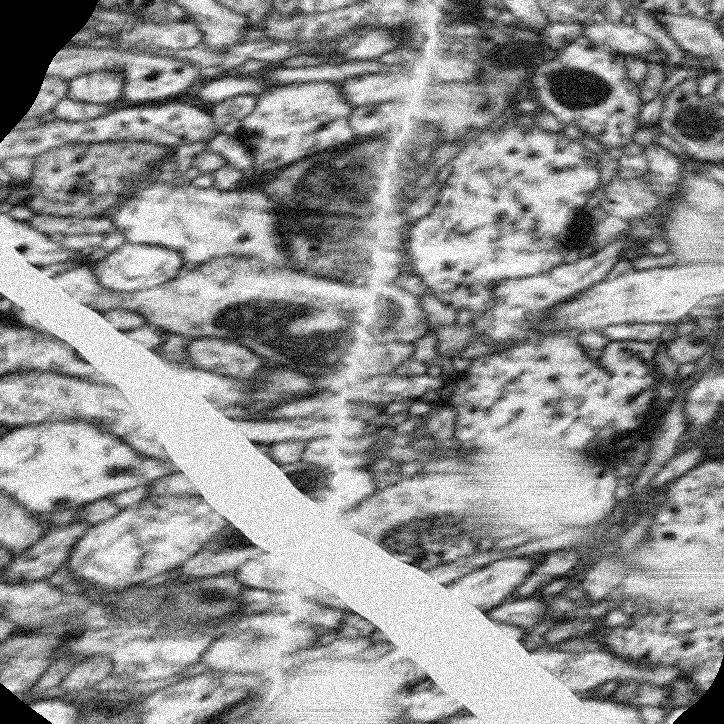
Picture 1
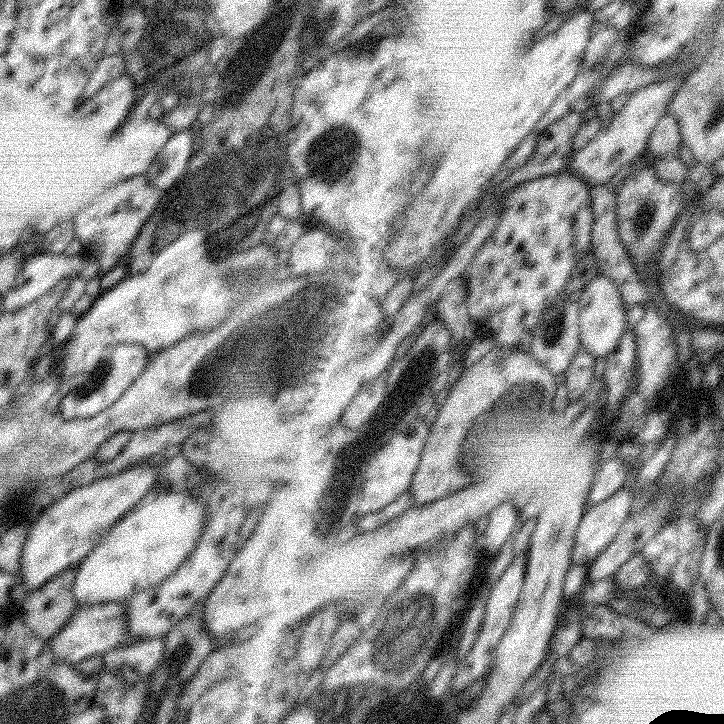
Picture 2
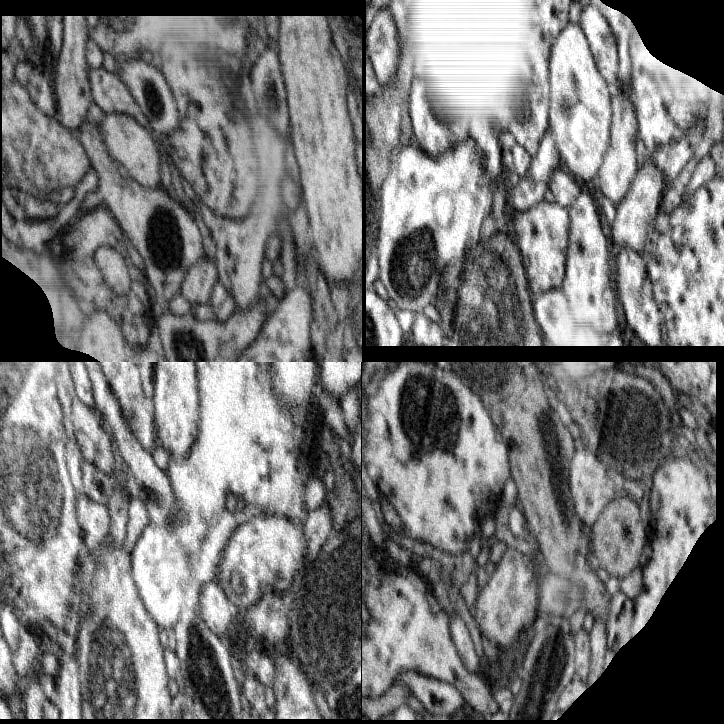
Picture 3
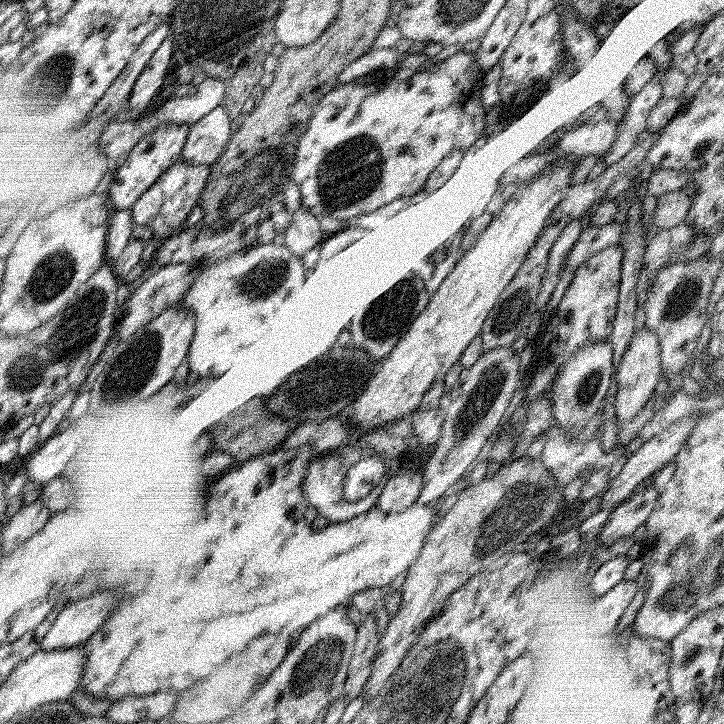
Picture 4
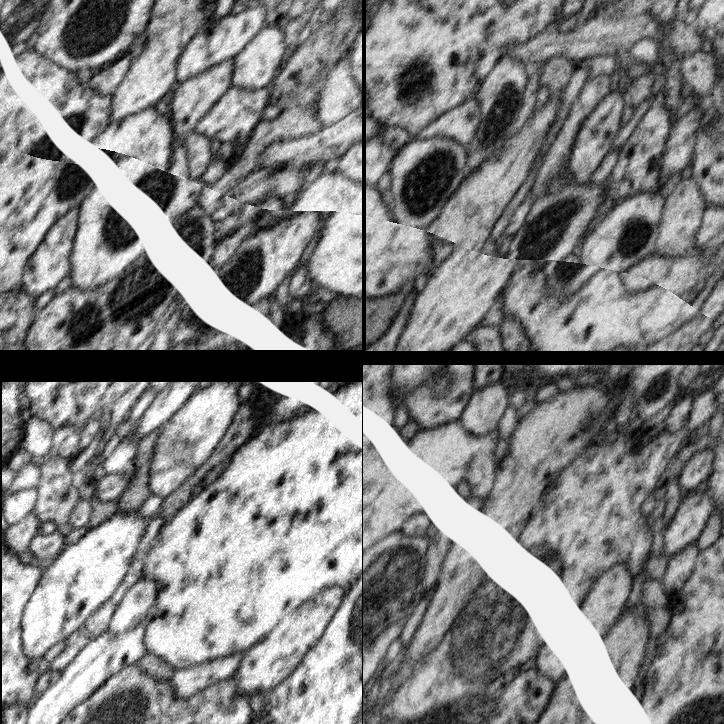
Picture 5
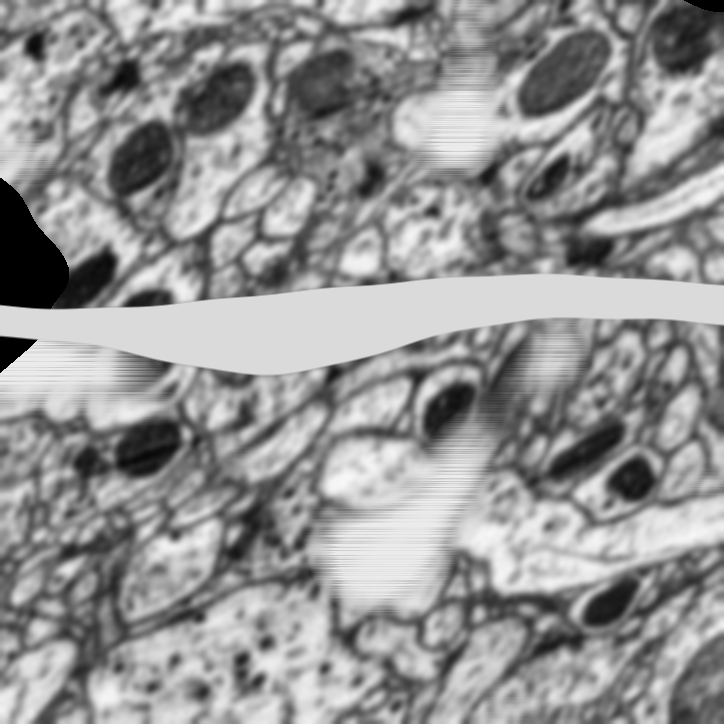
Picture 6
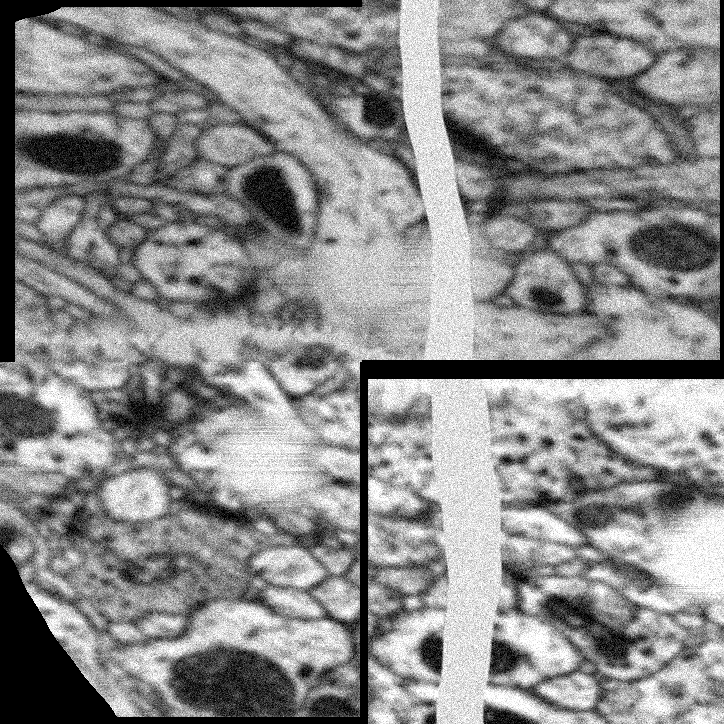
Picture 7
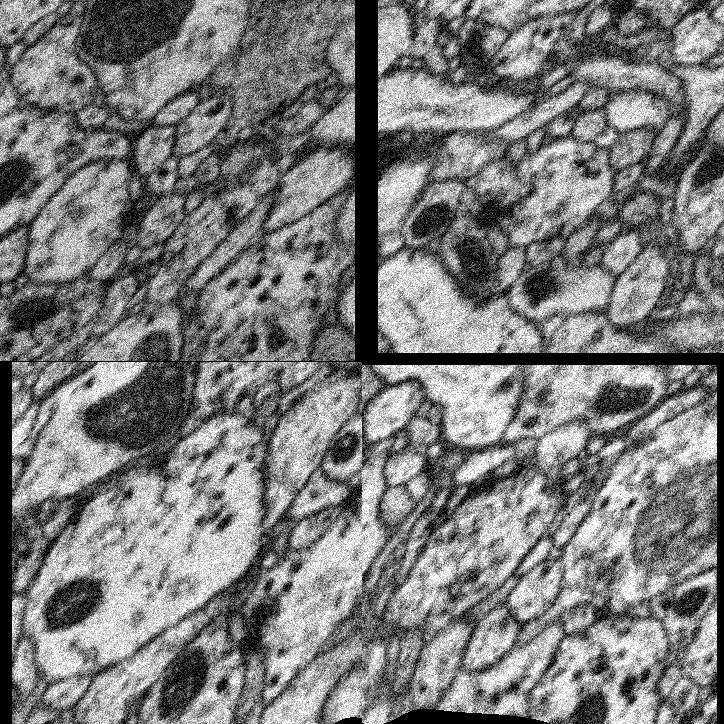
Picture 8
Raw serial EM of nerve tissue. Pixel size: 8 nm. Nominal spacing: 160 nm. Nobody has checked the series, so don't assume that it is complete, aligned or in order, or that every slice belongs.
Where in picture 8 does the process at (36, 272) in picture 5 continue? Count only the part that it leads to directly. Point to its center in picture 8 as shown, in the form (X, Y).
(5, 263)

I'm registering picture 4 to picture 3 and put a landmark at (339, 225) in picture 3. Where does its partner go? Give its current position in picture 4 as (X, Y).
(556, 174)

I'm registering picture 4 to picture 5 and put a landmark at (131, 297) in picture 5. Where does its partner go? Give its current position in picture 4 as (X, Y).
(64, 347)

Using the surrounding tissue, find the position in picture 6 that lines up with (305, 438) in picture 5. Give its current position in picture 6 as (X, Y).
(279, 601)

